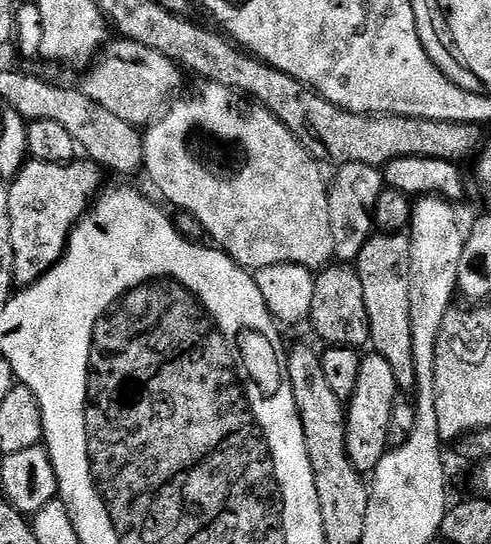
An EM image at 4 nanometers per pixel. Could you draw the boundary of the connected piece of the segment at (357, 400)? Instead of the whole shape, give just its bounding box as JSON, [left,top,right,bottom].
[345,351,398,475]

